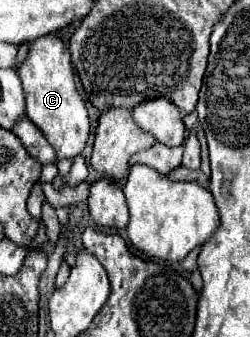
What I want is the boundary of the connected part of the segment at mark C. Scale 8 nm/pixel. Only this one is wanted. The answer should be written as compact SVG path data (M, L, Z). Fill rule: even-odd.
M54 35L38 37L30 43L30 53L26 61L18 67L18 77L22 81L26 97L26 117L42 131L46 141L54 147L56 163L80 155L90 135L90 123L84 99L80 97L74 83L70 51L66 49L66 45Z

